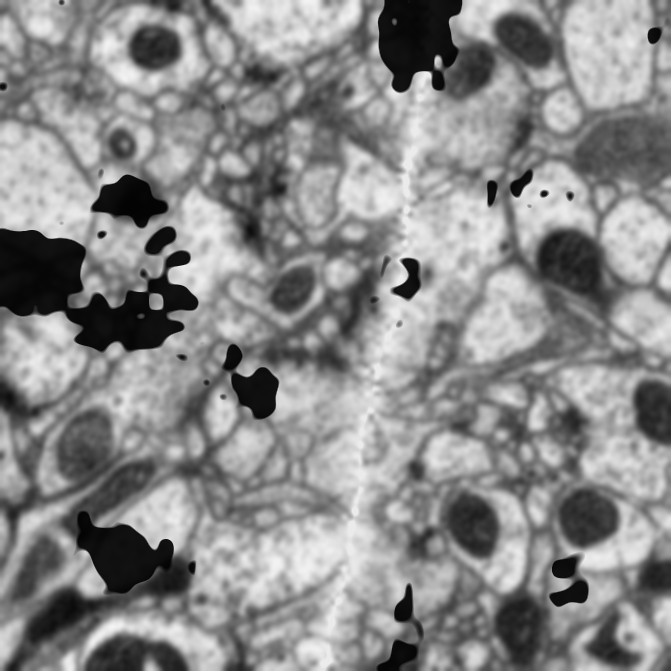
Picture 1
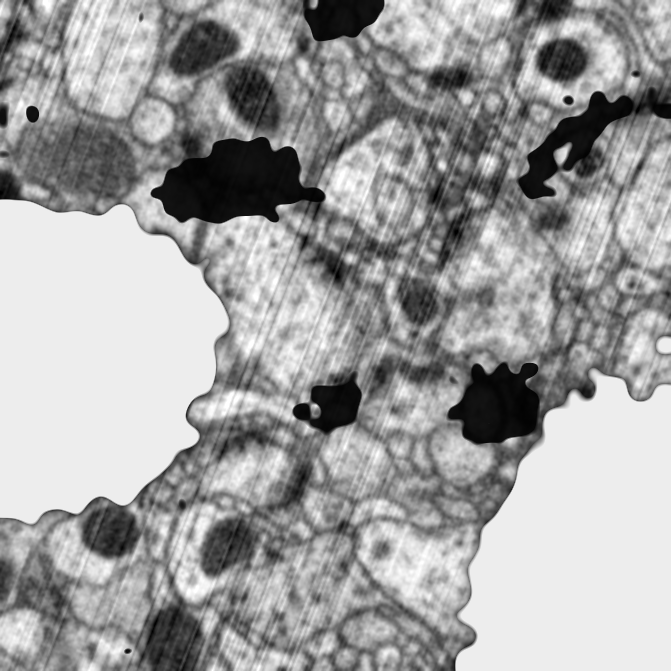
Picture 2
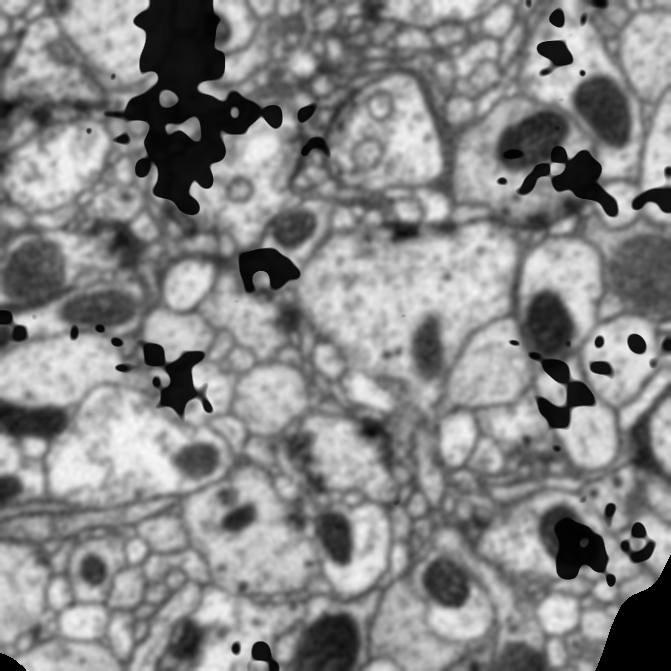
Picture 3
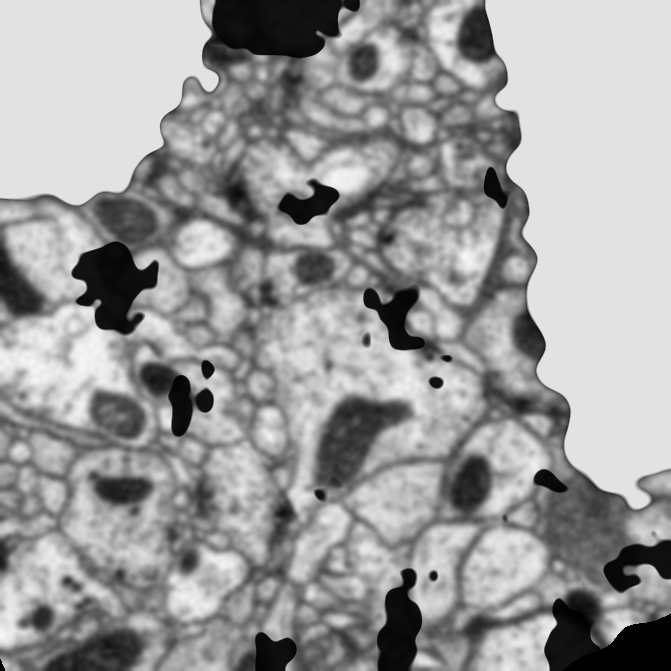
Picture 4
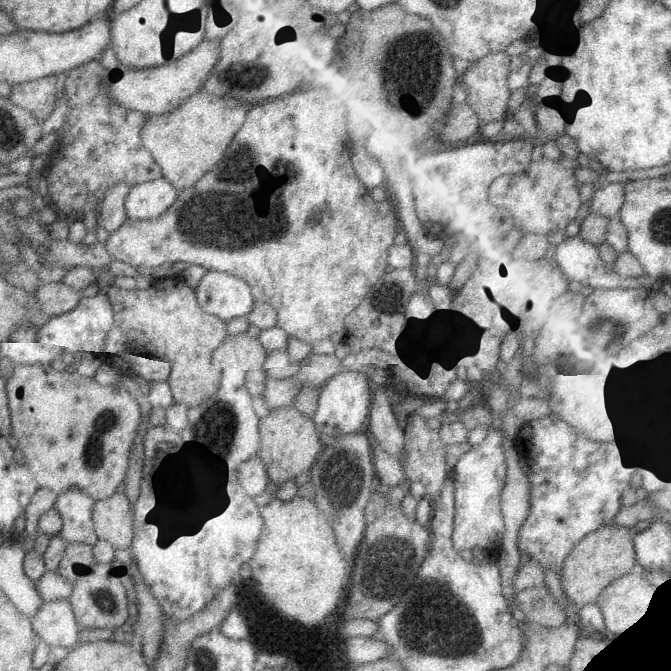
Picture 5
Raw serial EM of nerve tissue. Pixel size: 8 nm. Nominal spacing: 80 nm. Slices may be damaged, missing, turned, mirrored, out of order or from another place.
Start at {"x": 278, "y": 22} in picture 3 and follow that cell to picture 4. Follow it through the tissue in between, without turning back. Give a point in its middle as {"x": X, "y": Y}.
{"x": 344, "y": 104}

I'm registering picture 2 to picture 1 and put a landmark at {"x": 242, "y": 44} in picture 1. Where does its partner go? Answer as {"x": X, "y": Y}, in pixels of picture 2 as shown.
{"x": 474, "y": 51}

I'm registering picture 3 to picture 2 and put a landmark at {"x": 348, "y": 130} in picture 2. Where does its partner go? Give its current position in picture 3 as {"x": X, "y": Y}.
{"x": 440, "y": 115}

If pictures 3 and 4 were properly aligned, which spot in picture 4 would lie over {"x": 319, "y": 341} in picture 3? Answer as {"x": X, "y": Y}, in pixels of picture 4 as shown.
{"x": 267, "y": 370}

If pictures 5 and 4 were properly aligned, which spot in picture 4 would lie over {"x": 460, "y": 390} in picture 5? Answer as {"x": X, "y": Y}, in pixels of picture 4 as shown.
{"x": 259, "y": 135}

